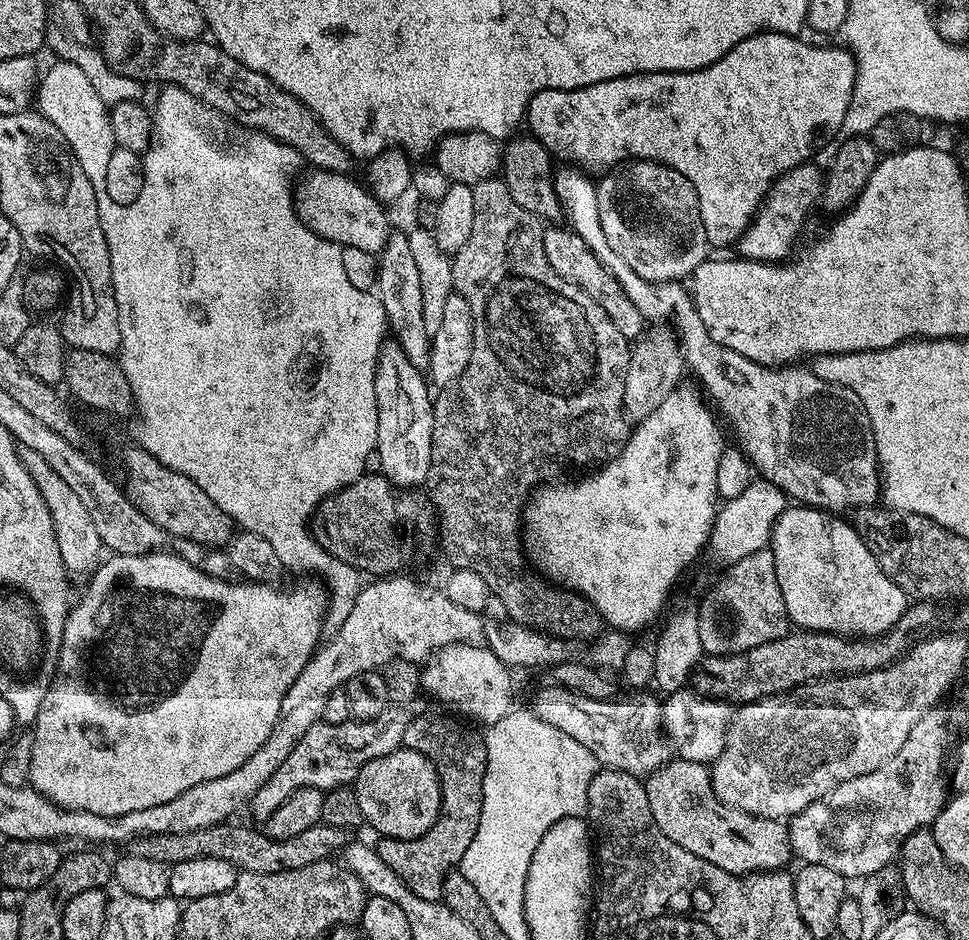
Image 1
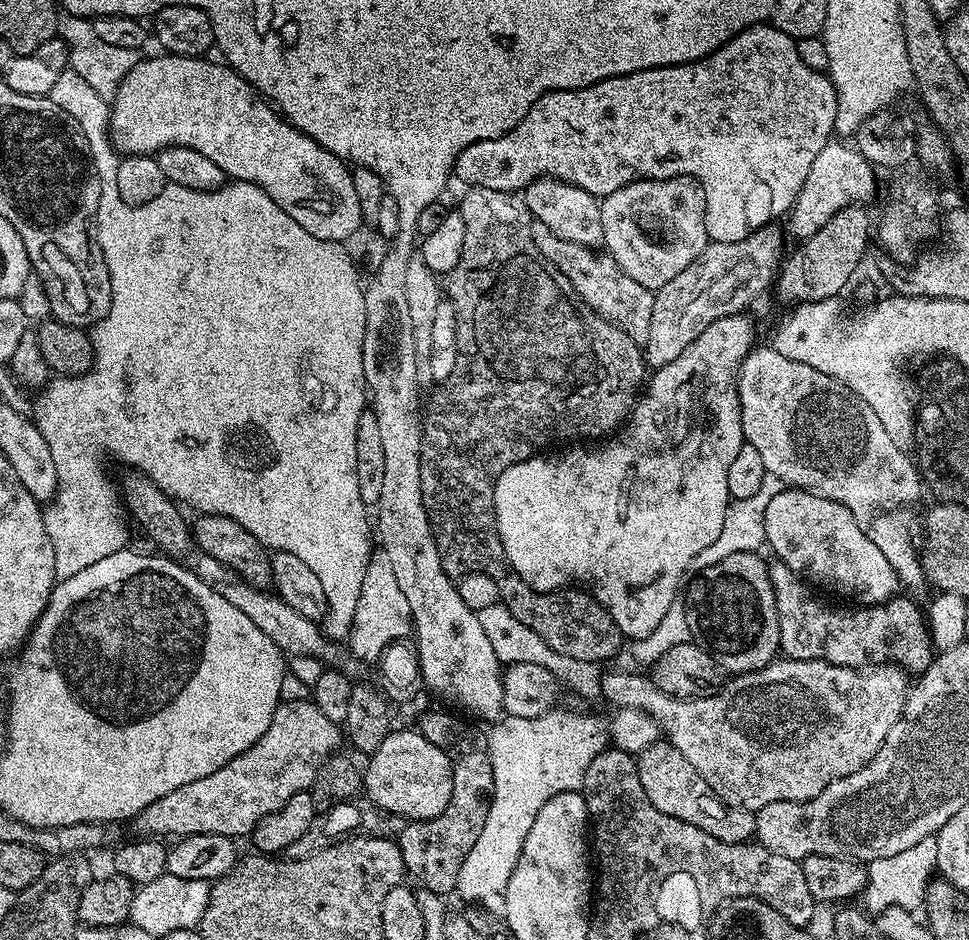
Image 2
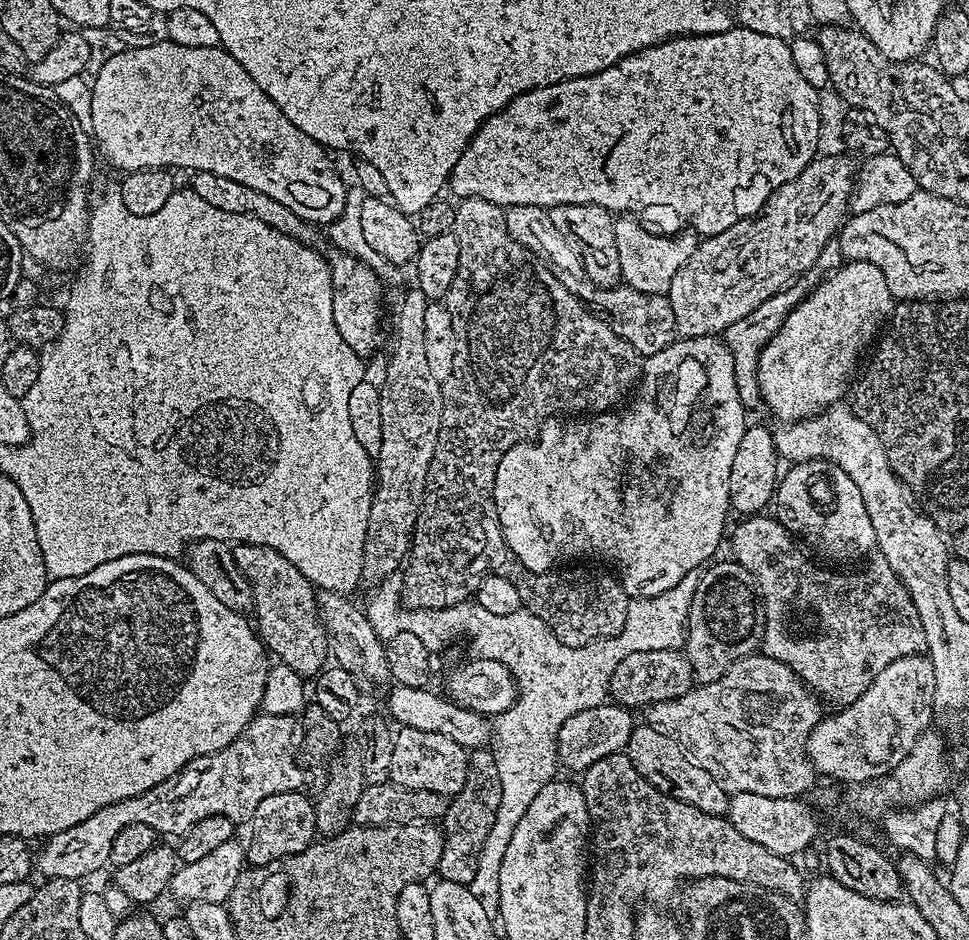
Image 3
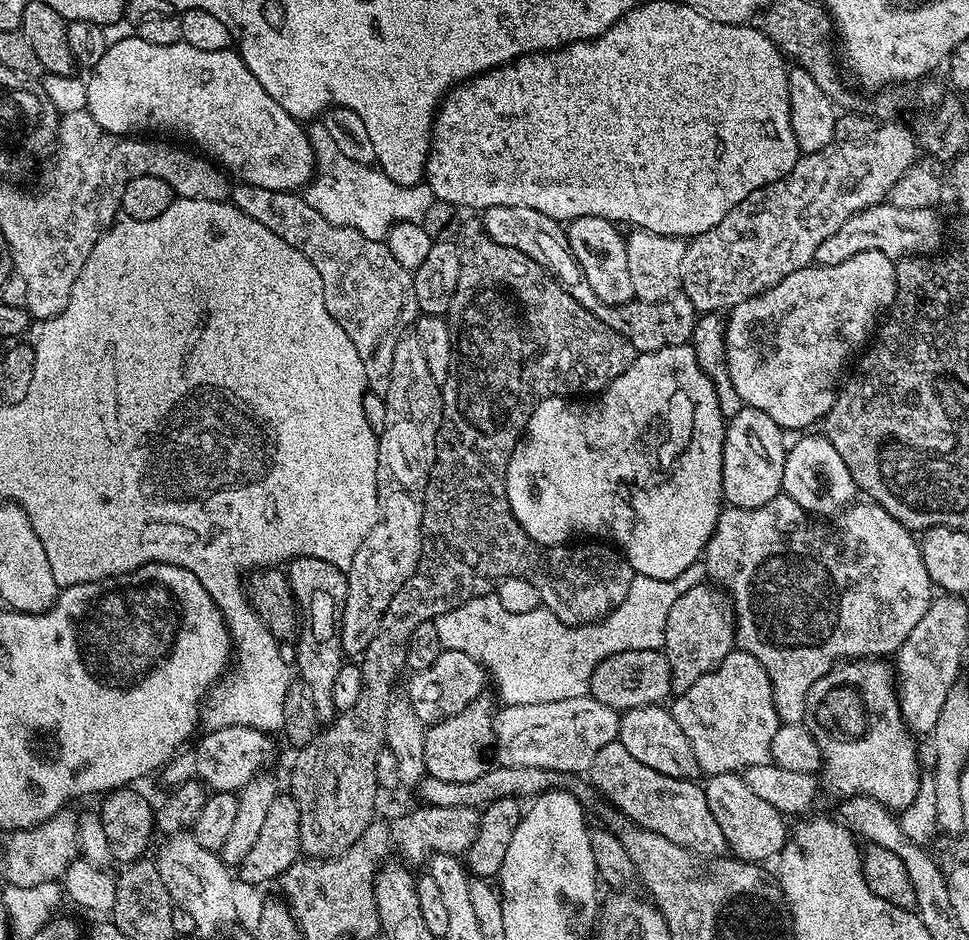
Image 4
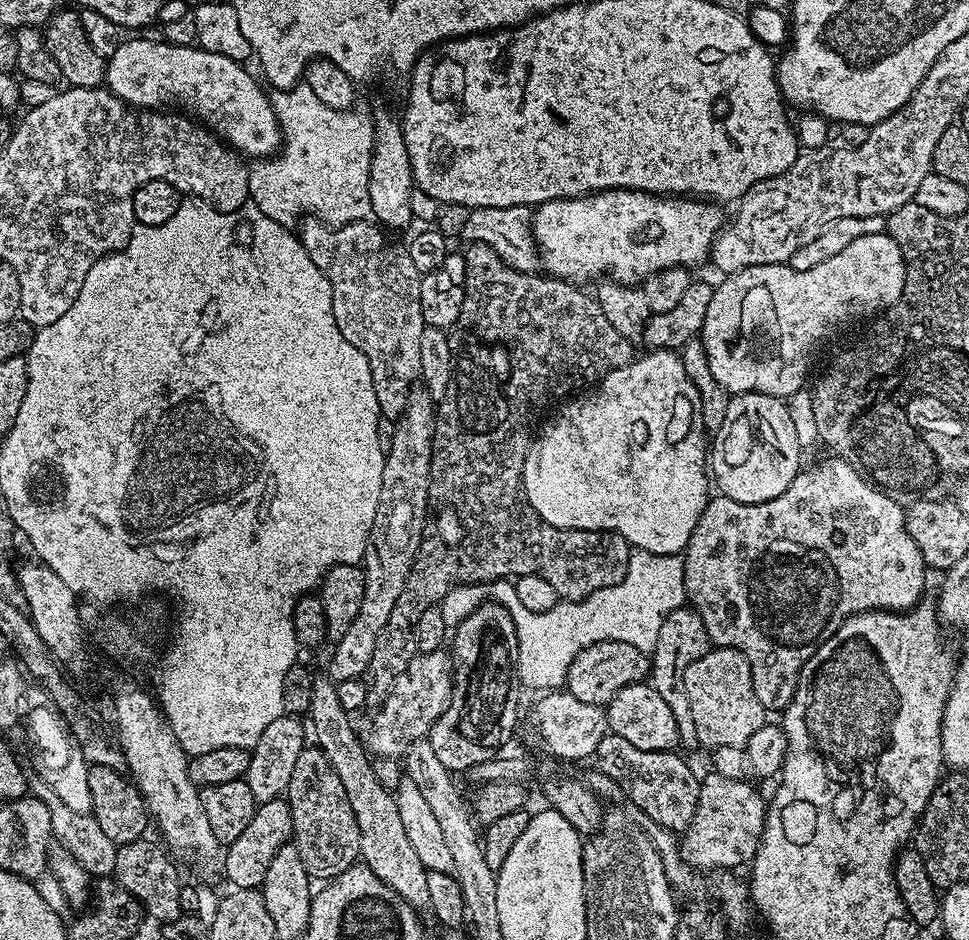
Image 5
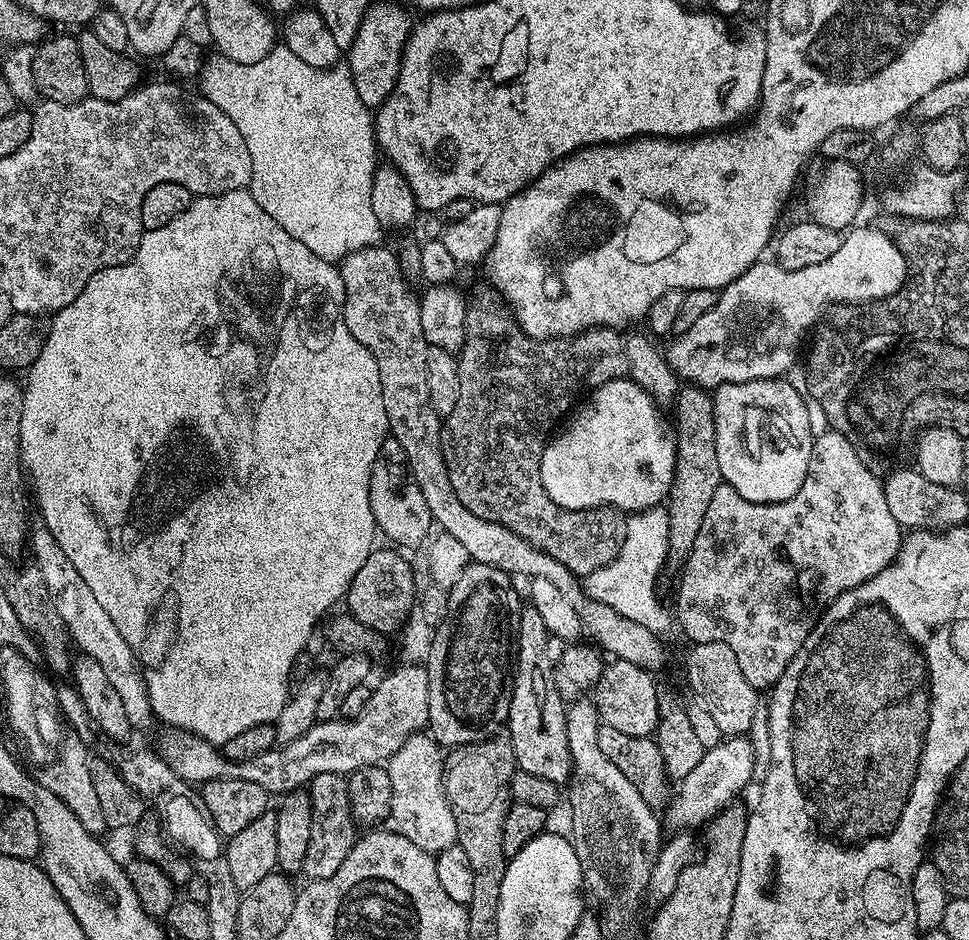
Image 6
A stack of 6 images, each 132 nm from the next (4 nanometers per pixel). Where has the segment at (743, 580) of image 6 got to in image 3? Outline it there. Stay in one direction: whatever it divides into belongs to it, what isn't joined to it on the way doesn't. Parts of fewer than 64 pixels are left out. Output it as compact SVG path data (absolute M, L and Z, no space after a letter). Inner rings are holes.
M749 515L730 532L731 555L752 575L758 593L758 604L762 609L763 655L790 666L790 670L794 670L797 678L817 697L836 704L832 706L853 704L866 686L874 682L876 675L890 666L890 662L917 655L924 648L918 610L914 610L903 582L882 558L869 559L869 564L861 572L831 572L828 568L819 568L814 561L808 560L809 553L797 543L792 533L786 531L779 520L766 515Z

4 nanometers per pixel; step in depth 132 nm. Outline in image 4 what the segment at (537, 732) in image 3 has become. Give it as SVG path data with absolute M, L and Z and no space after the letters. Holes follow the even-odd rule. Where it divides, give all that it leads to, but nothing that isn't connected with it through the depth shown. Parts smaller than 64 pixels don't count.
M695 567L682 570L673 580L659 580L633 575L630 582L630 594L603 620L594 624L578 624L569 626L562 623L556 615L541 606L530 610L530 614L510 614L498 602L494 594L479 596L434 621L438 630L440 647L444 650L458 650L470 654L484 665L487 675L496 679L496 688L500 691L504 704L538 704L540 702L558 702L566 698L578 698L589 695L588 683L598 666L610 654L618 654L622 650L663 649L666 634L666 618L670 615L670 606L686 594L695 584L701 583L702 576Z

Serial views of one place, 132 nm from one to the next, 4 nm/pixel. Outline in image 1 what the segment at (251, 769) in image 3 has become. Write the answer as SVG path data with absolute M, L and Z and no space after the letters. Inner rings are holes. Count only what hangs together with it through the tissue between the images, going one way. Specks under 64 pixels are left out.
M385 714L373 720L359 721L353 718L341 724L321 722L310 726L302 742L294 746L294 754L290 754L290 758L286 758L286 762L282 762L282 766L274 770L270 782L266 782L252 796L250 809L252 808L253 814L257 816L257 821L268 820L270 814L274 814L274 810L278 810L278 806L282 806L282 802L286 802L286 798L290 798L290 794L294 794L294 790L302 786L327 790L351 785L355 781L358 770L362 770L366 762L374 758L382 758L403 745L405 723L405 717Z

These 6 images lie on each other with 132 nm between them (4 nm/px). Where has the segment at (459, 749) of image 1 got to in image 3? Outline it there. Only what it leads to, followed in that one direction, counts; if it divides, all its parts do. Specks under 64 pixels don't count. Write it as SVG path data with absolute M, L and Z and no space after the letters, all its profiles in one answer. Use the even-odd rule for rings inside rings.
M487 747L477 748L468 758L466 786L462 786L460 793L449 799L448 809L442 818L444 849L438 869L439 879L472 885L486 834L490 834L490 826L494 826L494 818L498 818L498 806L501 804L502 778L498 778L496 753Z

